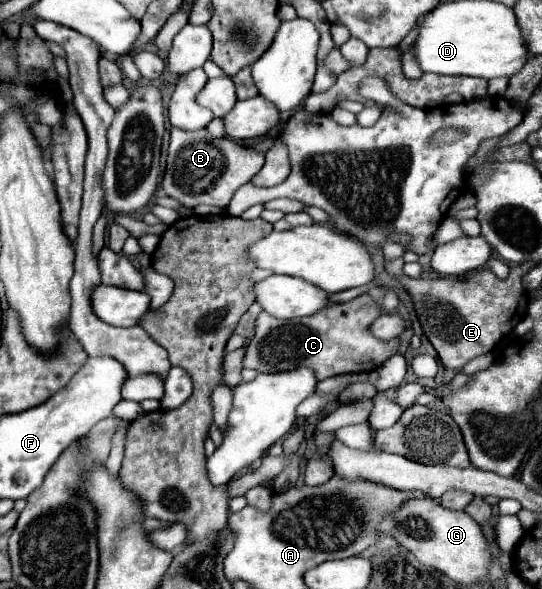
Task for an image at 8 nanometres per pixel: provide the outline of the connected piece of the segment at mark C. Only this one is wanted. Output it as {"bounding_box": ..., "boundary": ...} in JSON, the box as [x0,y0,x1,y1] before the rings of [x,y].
{"bounding_box":[244,295,400,379],"boundary":[[[360,295],[350,303],[328,307],[320,315],[304,319],[276,319],[262,311],[256,319],[256,333],[246,347],[244,367],[260,373],[284,371],[290,367],[312,367],[316,377],[328,379],[348,373],[370,373],[400,351],[400,339],[382,341],[370,333],[370,325],[380,317],[380,307],[370,295]]]}

